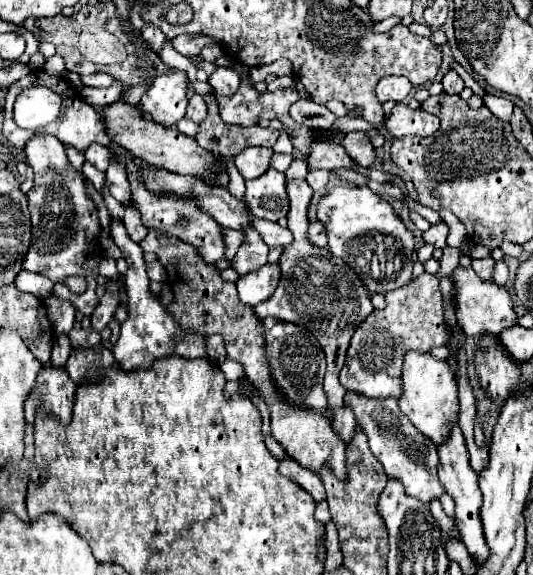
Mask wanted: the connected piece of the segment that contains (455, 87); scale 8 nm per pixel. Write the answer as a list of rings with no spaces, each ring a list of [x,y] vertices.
[[[449,70],[449,72],[443,76],[441,84],[443,84],[443,92],[445,92],[445,94],[459,94],[459,92],[465,88],[461,76],[459,76],[455,70]]]

